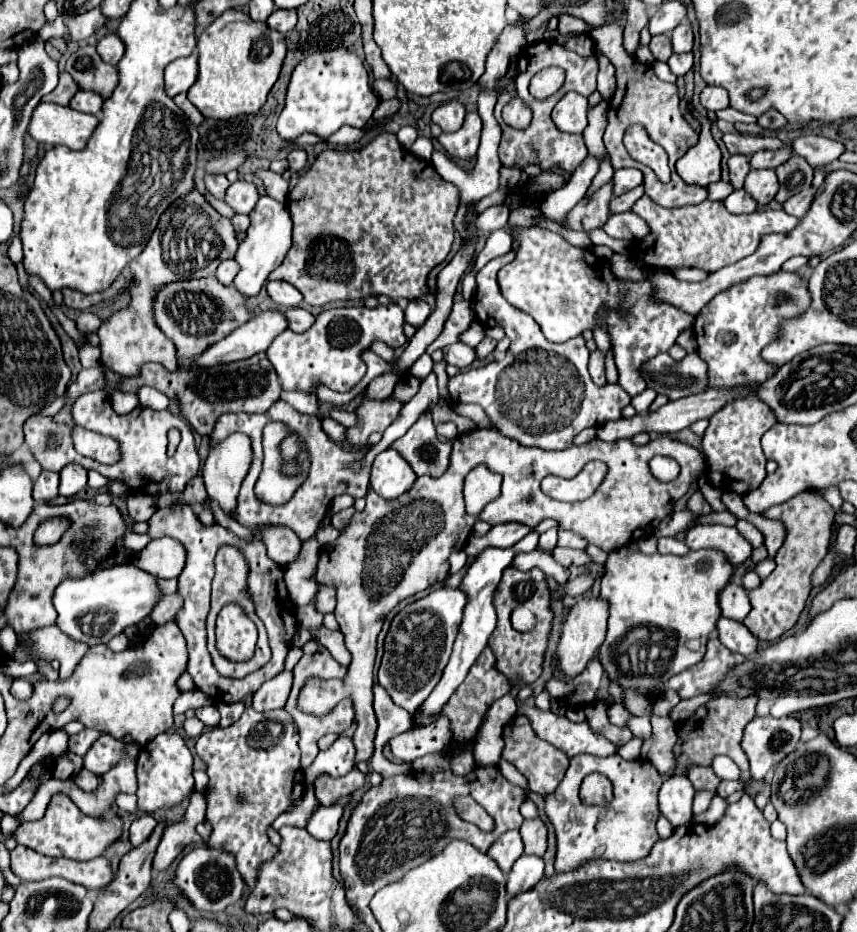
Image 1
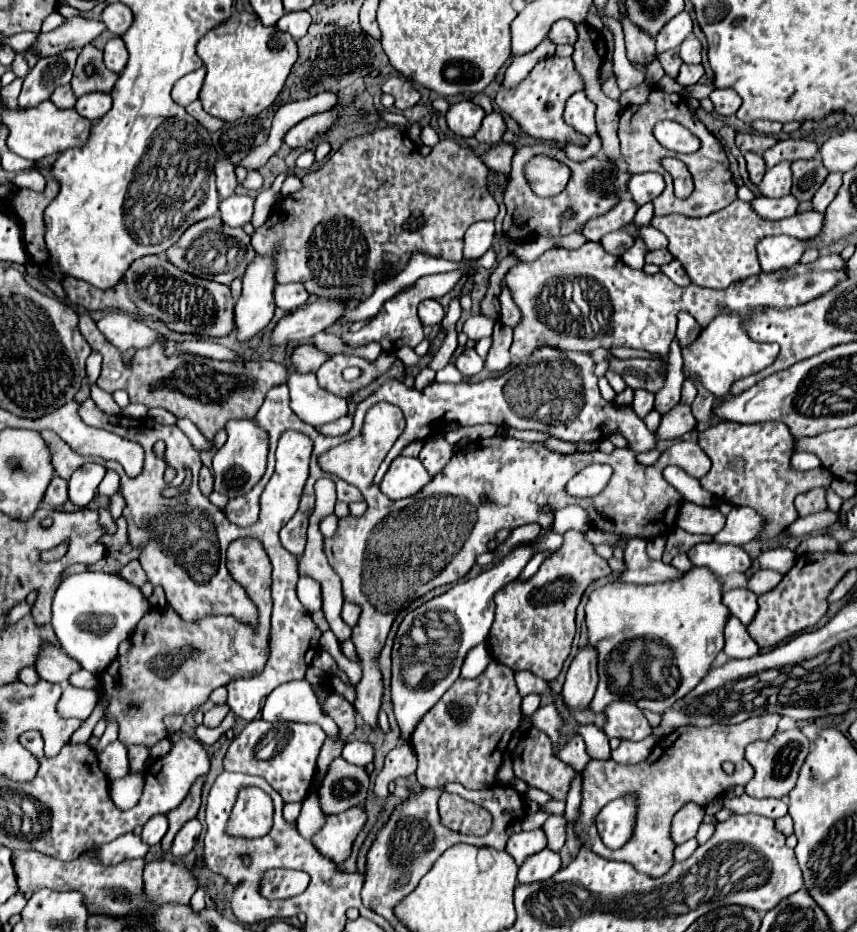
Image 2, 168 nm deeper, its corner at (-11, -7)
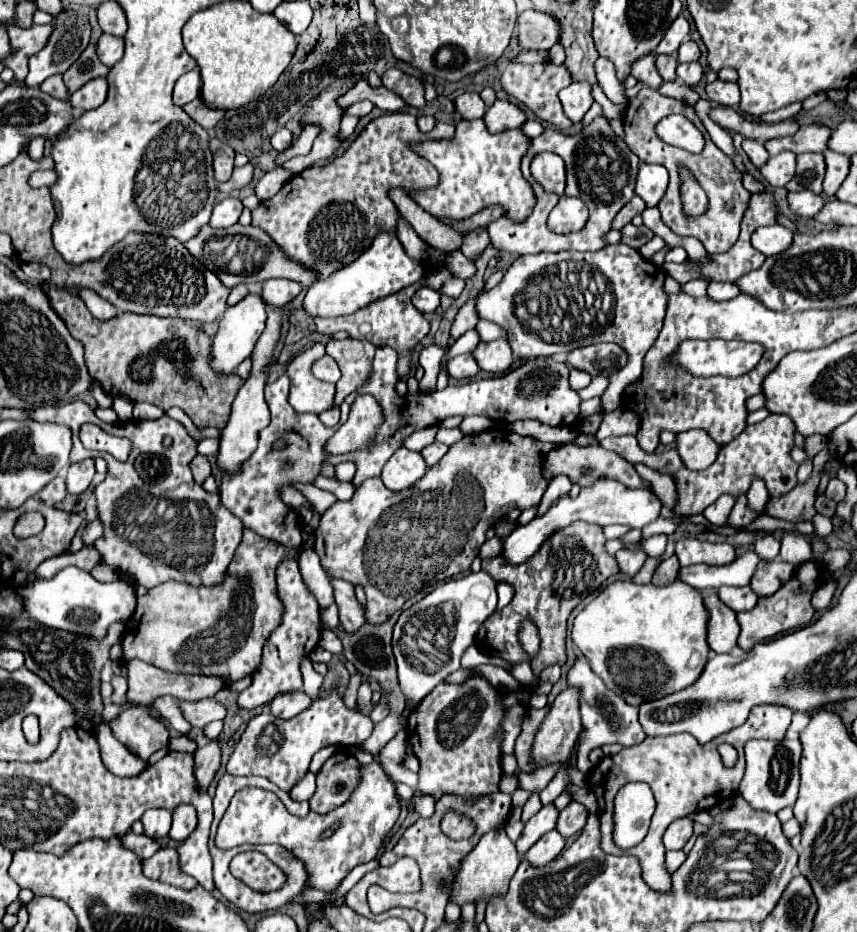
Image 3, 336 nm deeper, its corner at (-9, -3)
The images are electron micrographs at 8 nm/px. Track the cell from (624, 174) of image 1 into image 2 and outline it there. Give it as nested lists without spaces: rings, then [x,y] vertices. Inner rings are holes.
[[[640,173],[632,175],[628,181],[628,191],[636,205],[644,205],[656,199],[664,189],[664,179],[660,173]]]

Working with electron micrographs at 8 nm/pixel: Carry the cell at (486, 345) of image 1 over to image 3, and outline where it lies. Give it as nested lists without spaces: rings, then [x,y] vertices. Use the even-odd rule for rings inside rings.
[[[498,339],[490,343],[480,341],[472,351],[472,357],[478,361],[478,367],[488,373],[506,373],[514,363],[514,355],[506,339]]]

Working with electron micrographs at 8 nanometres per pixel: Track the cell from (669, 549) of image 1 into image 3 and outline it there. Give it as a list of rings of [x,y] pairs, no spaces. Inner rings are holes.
[[[672,555],[670,559],[664,559],[664,561],[658,565],[658,569],[656,569],[654,577],[656,577],[656,581],[658,581],[658,583],[672,583],[672,581],[676,581],[678,571],[680,571],[678,559]]]

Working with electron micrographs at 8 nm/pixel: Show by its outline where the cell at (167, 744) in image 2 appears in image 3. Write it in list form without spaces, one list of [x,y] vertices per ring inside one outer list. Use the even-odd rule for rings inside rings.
[[[181,736],[177,738],[170,738],[168,742],[168,748],[170,751],[194,753],[197,749],[197,745],[190,738],[186,736]]]

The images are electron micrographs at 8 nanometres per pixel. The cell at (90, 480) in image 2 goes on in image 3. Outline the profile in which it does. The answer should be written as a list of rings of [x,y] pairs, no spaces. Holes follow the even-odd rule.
[[[84,459],[82,463],[74,463],[68,467],[66,473],[66,487],[68,493],[72,495],[80,495],[88,489],[88,485],[92,483],[96,469],[94,469],[94,459]]]

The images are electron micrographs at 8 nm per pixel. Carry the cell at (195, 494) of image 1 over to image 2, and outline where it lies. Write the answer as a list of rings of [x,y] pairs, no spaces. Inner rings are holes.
[[[208,467],[200,469],[200,491],[206,497],[212,493],[212,473],[208,471]]]

